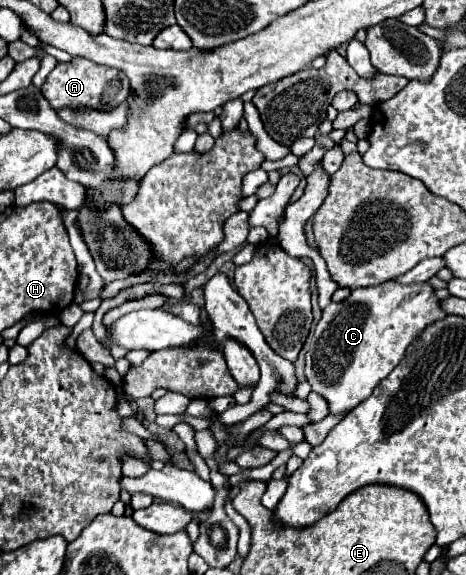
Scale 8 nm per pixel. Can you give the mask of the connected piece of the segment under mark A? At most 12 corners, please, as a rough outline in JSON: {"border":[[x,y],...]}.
{"border":[[85,58],[59,62],[41,92],[57,108],[111,112],[129,78]]}

